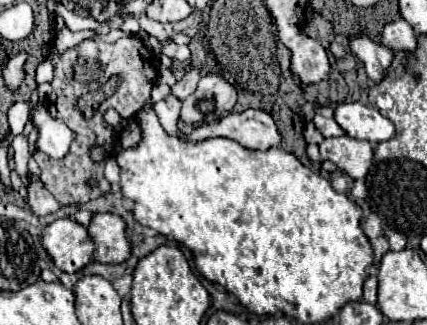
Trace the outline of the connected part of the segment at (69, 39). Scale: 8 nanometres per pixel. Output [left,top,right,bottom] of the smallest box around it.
[54,26,94,55]

